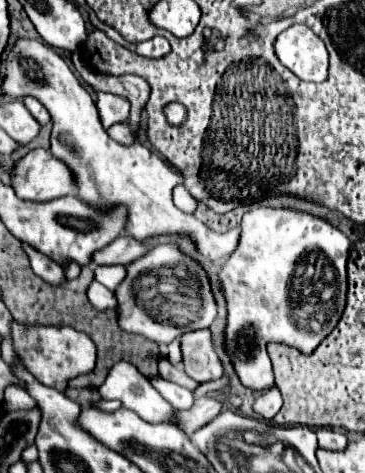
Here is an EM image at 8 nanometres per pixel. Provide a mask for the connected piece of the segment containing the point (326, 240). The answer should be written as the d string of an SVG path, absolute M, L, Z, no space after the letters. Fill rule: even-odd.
M257 208L243 216L239 246L219 272L219 284L227 300L225 350L231 358L235 374L239 376L245 388L253 392L265 392L271 388L271 362L267 354L269 342L281 342L297 348L303 354L311 354L323 342L323 338L327 338L327 334L333 332L347 304L349 250L349 238L317 216L277 208ZM315 252L323 252L323 260L319 260Z

